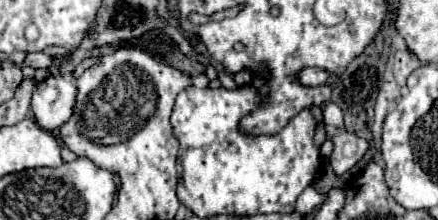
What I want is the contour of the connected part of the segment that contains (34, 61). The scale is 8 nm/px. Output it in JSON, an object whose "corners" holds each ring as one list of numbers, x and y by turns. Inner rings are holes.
{"corners":[[37,52,37,54,27,54,25,56,25,60,21,62,21,64,17,64,19,68,25,68,25,66,31,66,31,68,47,68,49,66,49,62,53,62,53,60,65,60,65,58,51,58,51,56,47,56,47,54,43,54,43,52]]}

